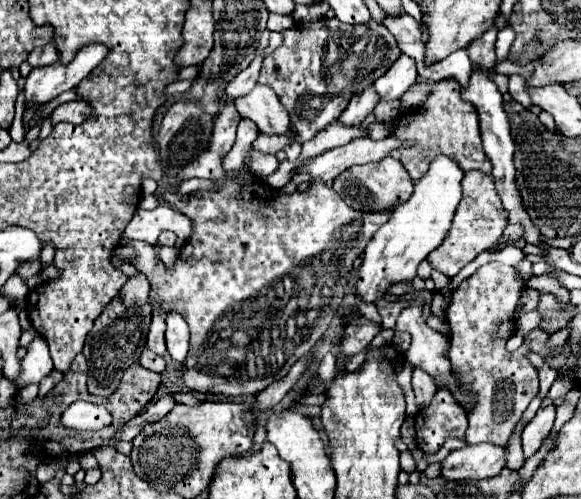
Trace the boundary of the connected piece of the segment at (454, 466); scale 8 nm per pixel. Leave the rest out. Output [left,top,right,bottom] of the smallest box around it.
[441,444,505,480]

